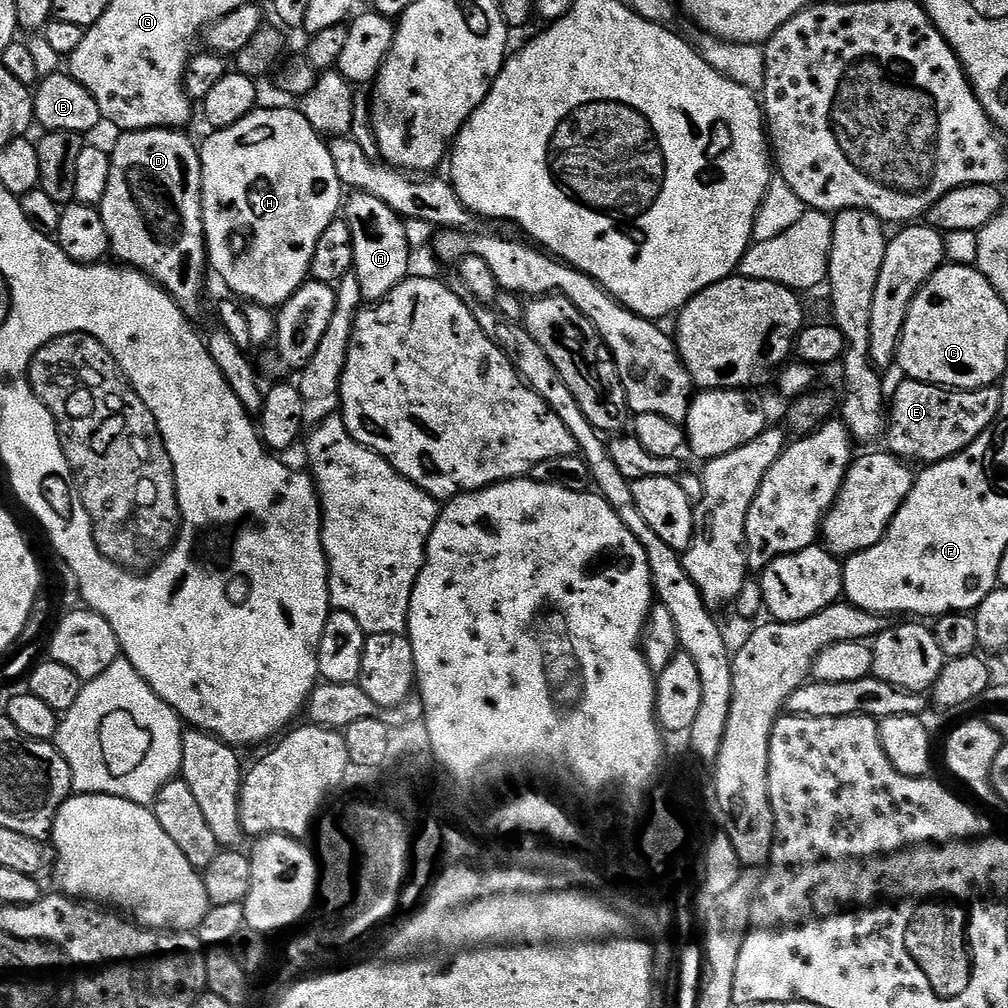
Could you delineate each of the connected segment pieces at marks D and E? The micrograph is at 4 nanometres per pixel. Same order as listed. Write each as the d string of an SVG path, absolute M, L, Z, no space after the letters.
M147 128L141 132L125 132L119 138L116 149L111 149L112 165L110 166L110 186L106 186L106 198L98 205L102 214L102 222L106 222L106 230L110 234L112 243L111 255L121 265L130 268L139 268L148 273L156 283L168 291L180 304L180 309L188 313L189 317L196 318L200 312L200 295L204 292L204 279L210 276L210 261L208 259L208 243L204 240L204 191L202 190L202 162L197 141L187 136L187 131L174 128Z
M901 379L901 384L897 386L896 393L891 393L890 396L890 415L886 420L886 444L887 451L893 456L897 456L900 460L907 462L909 465L917 466L916 464L924 464L920 466L931 466L933 464L943 464L953 458L959 457L973 443L979 441L983 432L988 431L992 427L992 423L997 420L1000 415L1000 407L1002 406L1002 398L1005 393L999 387L993 386L990 388L942 388L939 384L927 384L926 382L918 382L917 380Z

